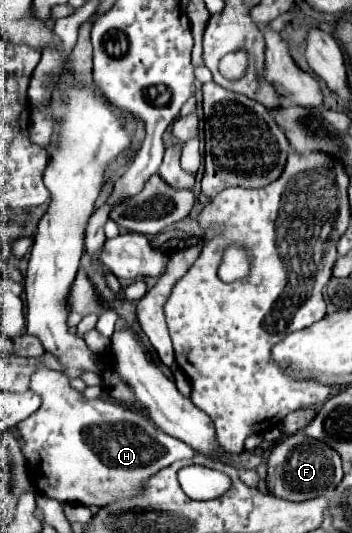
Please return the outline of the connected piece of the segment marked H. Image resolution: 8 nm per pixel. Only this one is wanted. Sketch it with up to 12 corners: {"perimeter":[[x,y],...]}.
{"perimeter":[[41,366],[17,424],[39,494],[105,506],[193,448]]}

